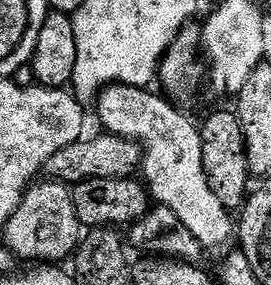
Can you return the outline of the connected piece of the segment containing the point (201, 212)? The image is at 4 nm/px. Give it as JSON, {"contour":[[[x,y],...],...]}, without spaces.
{"contour":[[[121,83],[104,88],[94,103],[96,115],[104,126],[101,128],[109,135],[121,135],[140,144],[144,154],[142,179],[157,204],[173,210],[205,249],[227,248],[227,243],[234,239],[234,219],[222,201],[214,197],[214,189],[210,189],[206,181],[199,126],[192,124],[175,102],[160,95],[155,95],[152,89],[127,87]]]}

